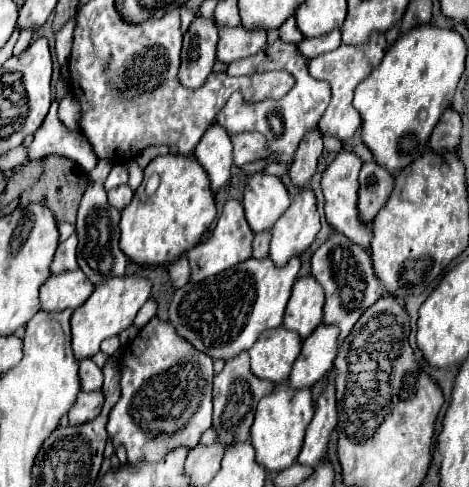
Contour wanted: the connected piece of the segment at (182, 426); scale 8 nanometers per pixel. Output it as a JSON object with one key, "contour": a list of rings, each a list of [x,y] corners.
{"contour":[[[154,317],[122,349],[118,367],[122,395],[112,407],[106,425],[114,449],[120,445],[126,447],[128,463],[136,467],[142,461],[160,461],[168,451],[176,447],[196,447],[202,433],[212,427],[212,359],[186,343],[186,339],[182,339],[176,329],[172,329],[170,321],[160,321],[158,317]]]}

